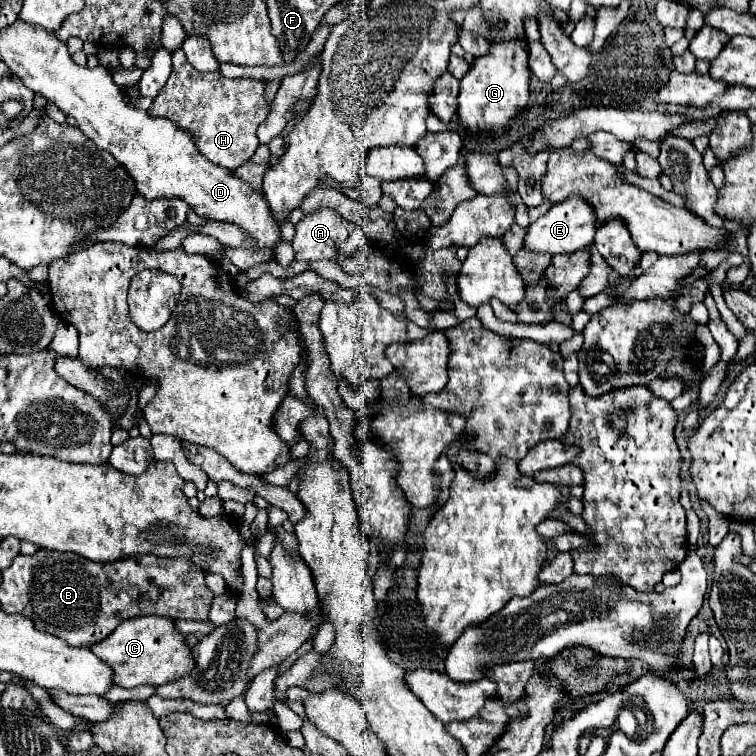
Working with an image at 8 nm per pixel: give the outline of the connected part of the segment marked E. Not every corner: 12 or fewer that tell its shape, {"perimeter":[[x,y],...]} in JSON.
{"perimeter":[[572,194],[530,224],[524,246],[552,256],[592,244],[596,214]]}

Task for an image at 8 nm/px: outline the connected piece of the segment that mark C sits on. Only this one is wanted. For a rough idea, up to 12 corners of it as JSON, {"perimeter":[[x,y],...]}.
{"perimeter":[[140,616],[90,646],[114,684],[162,686],[194,670],[172,618]]}

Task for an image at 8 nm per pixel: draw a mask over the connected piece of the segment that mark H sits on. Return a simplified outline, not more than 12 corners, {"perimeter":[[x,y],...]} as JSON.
{"perimeter":[[180,48],[148,114],[234,170],[260,146],[264,78],[200,74]]}

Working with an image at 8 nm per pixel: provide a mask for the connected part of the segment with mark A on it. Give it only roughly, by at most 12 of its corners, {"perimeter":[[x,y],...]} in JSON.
{"perimeter":[[328,206],[296,224],[298,262],[352,256],[366,246],[360,228]]}

